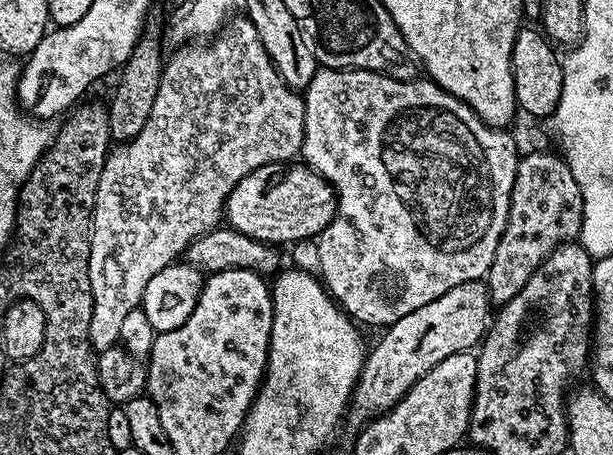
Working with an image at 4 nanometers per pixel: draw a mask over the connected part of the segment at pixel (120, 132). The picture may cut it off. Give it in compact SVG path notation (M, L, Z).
M149 25L144 29L131 56L122 66L118 77L119 82L115 94L108 105L108 126L110 139L117 144L129 142L143 130L148 116L151 114L151 107L158 95L159 84L164 70L165 55L161 44L161 34L157 27Z

